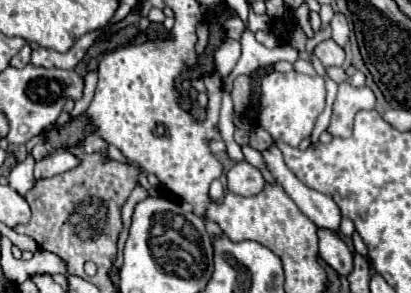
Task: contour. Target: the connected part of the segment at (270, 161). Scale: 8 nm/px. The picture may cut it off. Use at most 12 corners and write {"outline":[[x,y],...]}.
{"outline":[[276,146],[262,152],[266,168],[320,228],[338,230],[342,214],[284,164]]}

